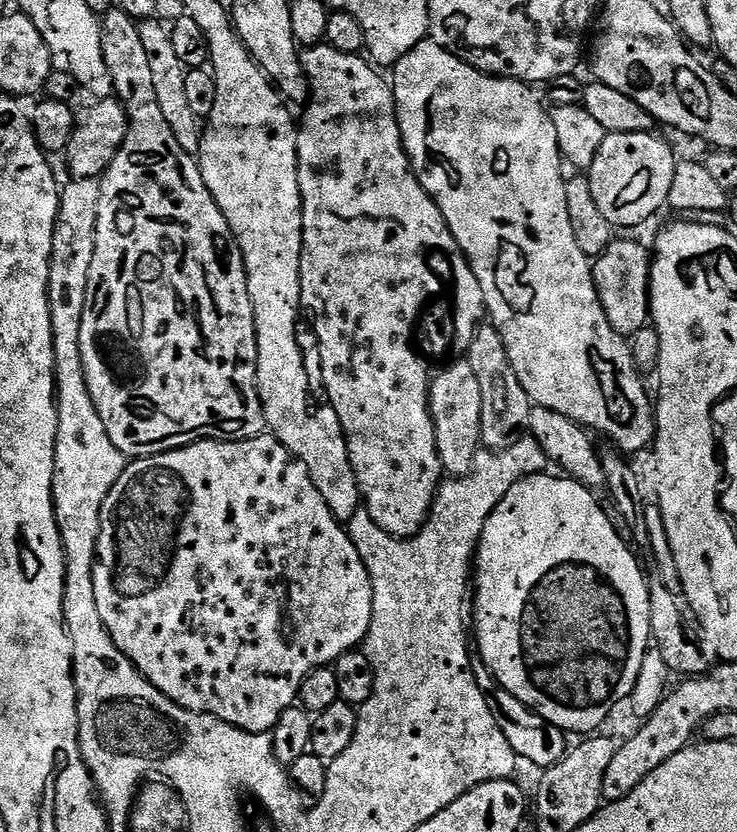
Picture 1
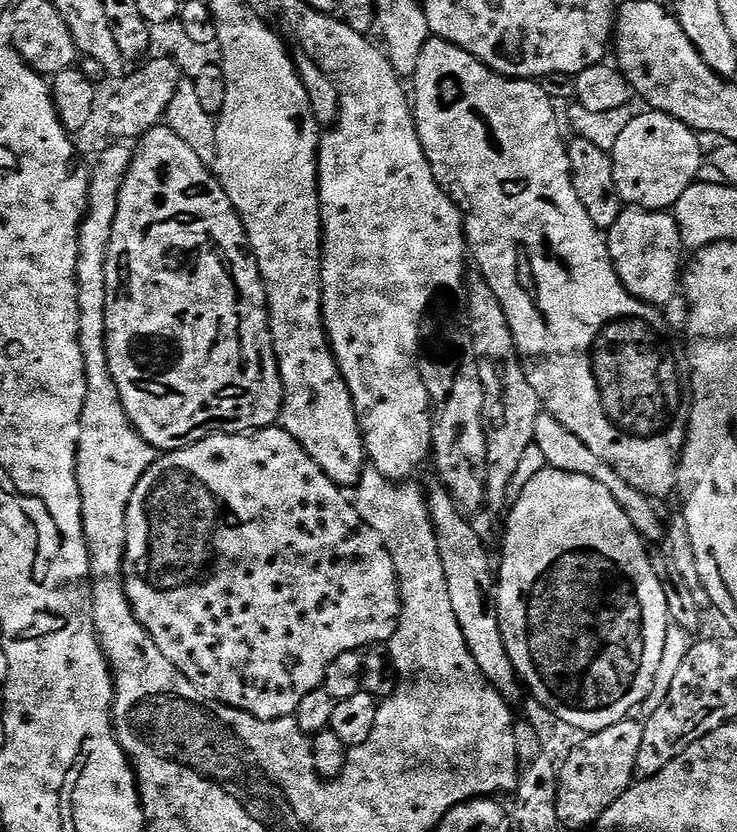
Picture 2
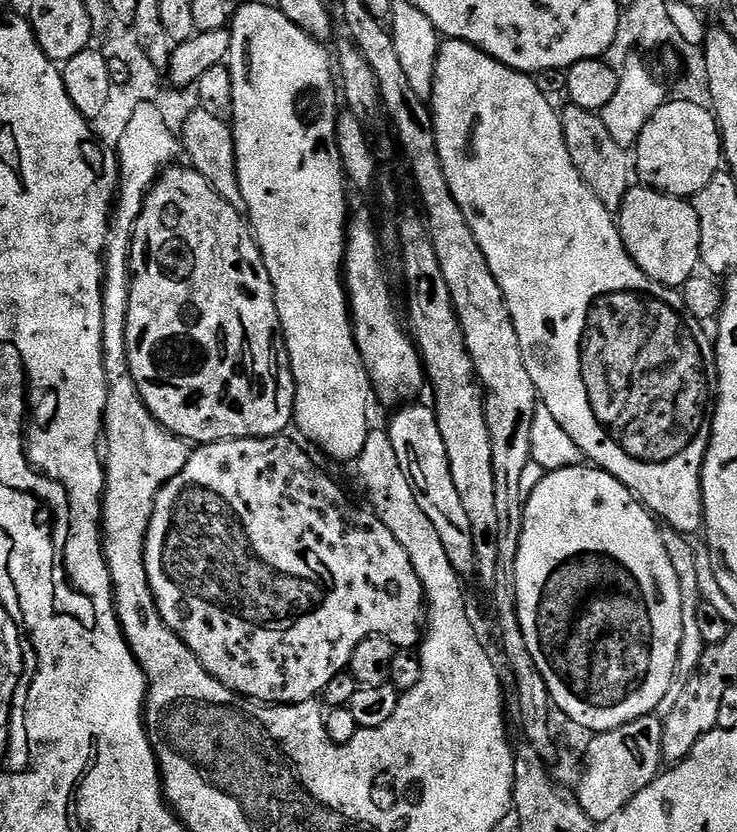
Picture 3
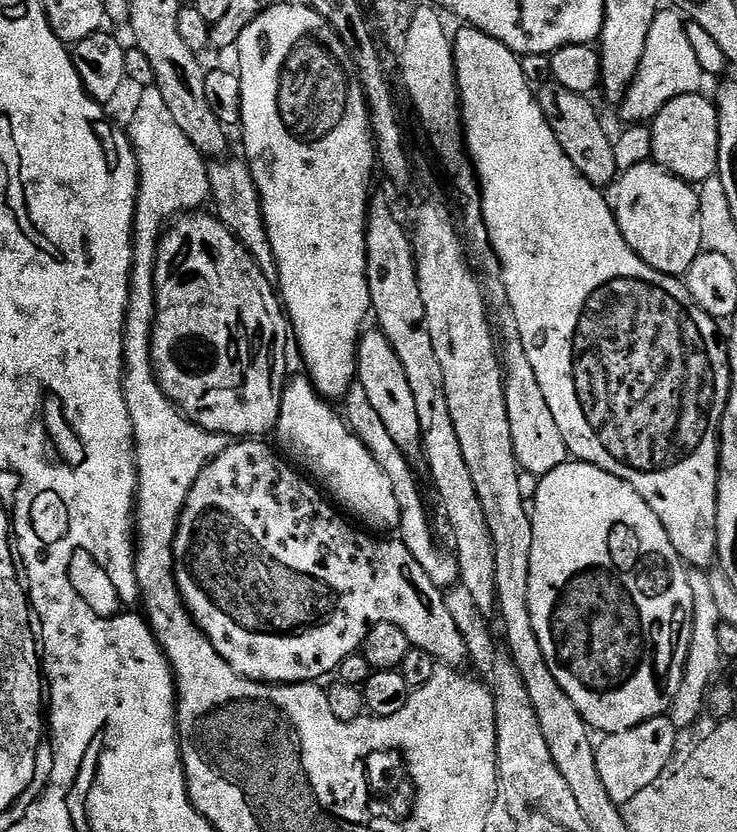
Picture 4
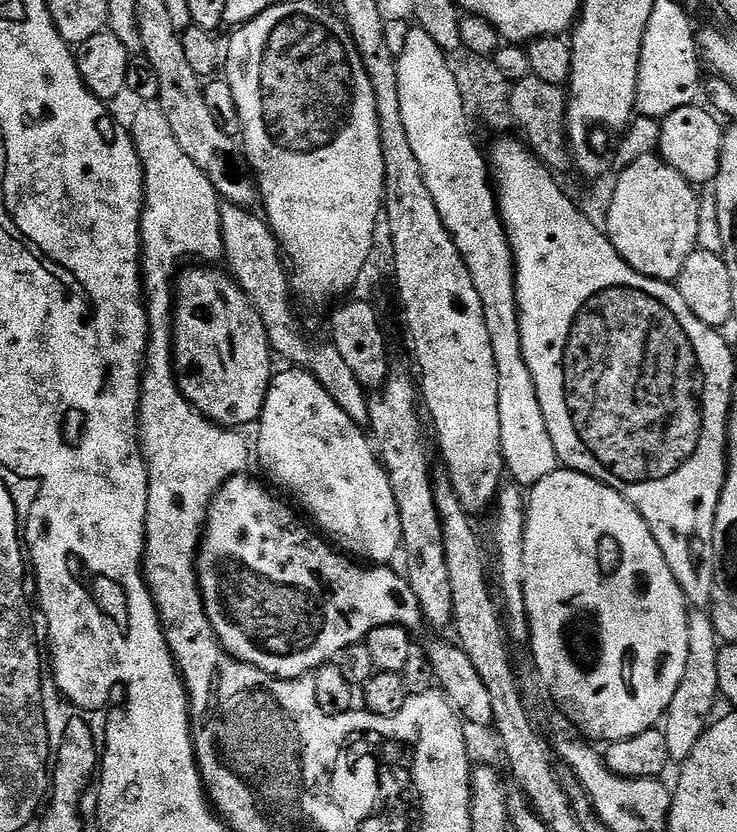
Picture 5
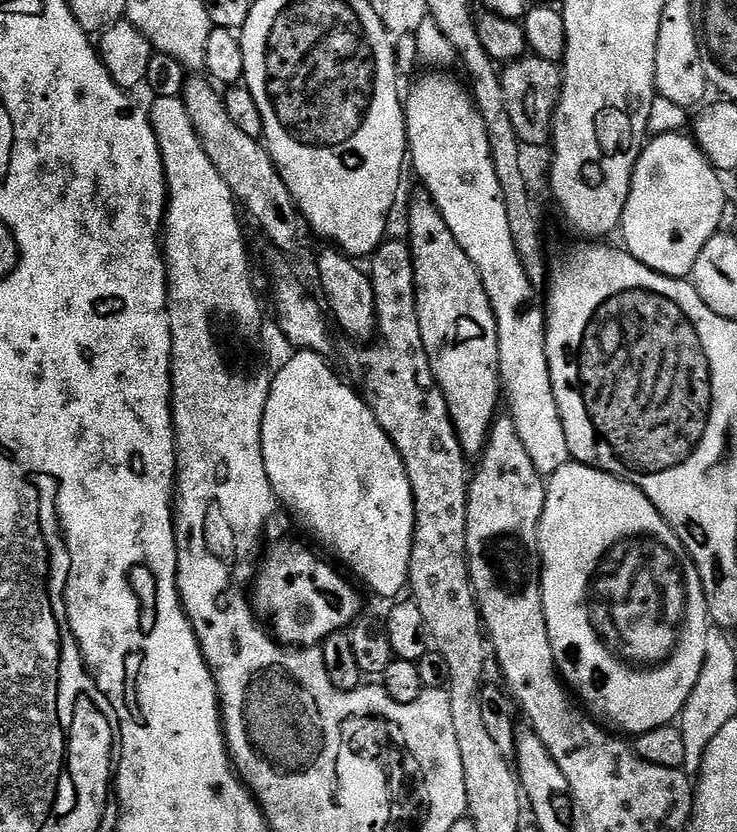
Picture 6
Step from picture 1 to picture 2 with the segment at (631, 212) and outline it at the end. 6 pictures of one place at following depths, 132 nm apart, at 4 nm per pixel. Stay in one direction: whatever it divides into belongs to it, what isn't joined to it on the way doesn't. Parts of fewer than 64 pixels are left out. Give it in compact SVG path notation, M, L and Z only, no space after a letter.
M644 110L641 116L633 115L610 149L614 186L621 201L628 206L648 208L651 212L672 210L699 174L702 153L700 154L700 144L696 140L699 140L697 133L687 128L678 118L667 116L665 112Z

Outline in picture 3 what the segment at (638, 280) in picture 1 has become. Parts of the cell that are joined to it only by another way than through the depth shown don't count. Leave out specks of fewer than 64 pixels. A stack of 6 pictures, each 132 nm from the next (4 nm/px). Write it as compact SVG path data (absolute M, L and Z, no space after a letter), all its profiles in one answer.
M632 186L629 187L628 193L624 195L624 200L620 204L620 211L618 213L618 227L620 229L620 237L624 243L624 249L628 251L628 256L633 260L636 265L639 266L642 274L646 274L654 283L660 285L665 290L676 290L683 289L684 284L691 280L693 276L697 275L698 265L700 264L700 252L699 252L699 222L698 216L695 214L693 205L689 203L687 199L678 196L668 196L664 192L655 192L653 188L646 188L643 186Z

